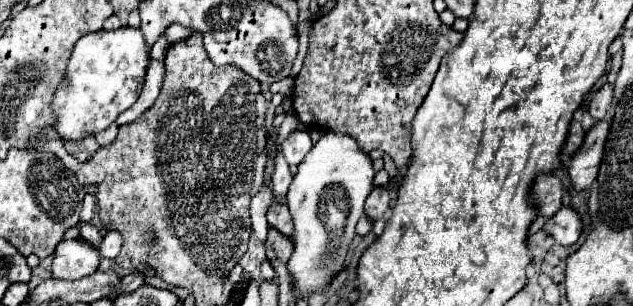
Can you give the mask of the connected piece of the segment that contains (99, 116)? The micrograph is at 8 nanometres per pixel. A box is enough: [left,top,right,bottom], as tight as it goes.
[51,26,149,142]

